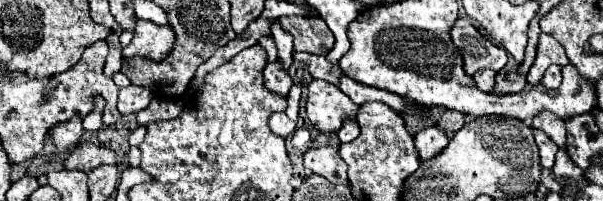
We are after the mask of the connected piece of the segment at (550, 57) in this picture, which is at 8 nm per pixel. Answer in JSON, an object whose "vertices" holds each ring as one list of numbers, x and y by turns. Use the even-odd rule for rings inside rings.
{"vertices":[[542,33,540,35,540,45,538,45,538,51,536,51,536,59,534,59,534,65,530,67,528,71,528,83,530,85,540,85,540,79,544,77,544,71,552,65,568,65,568,57,562,49,562,45,548,33]]}

